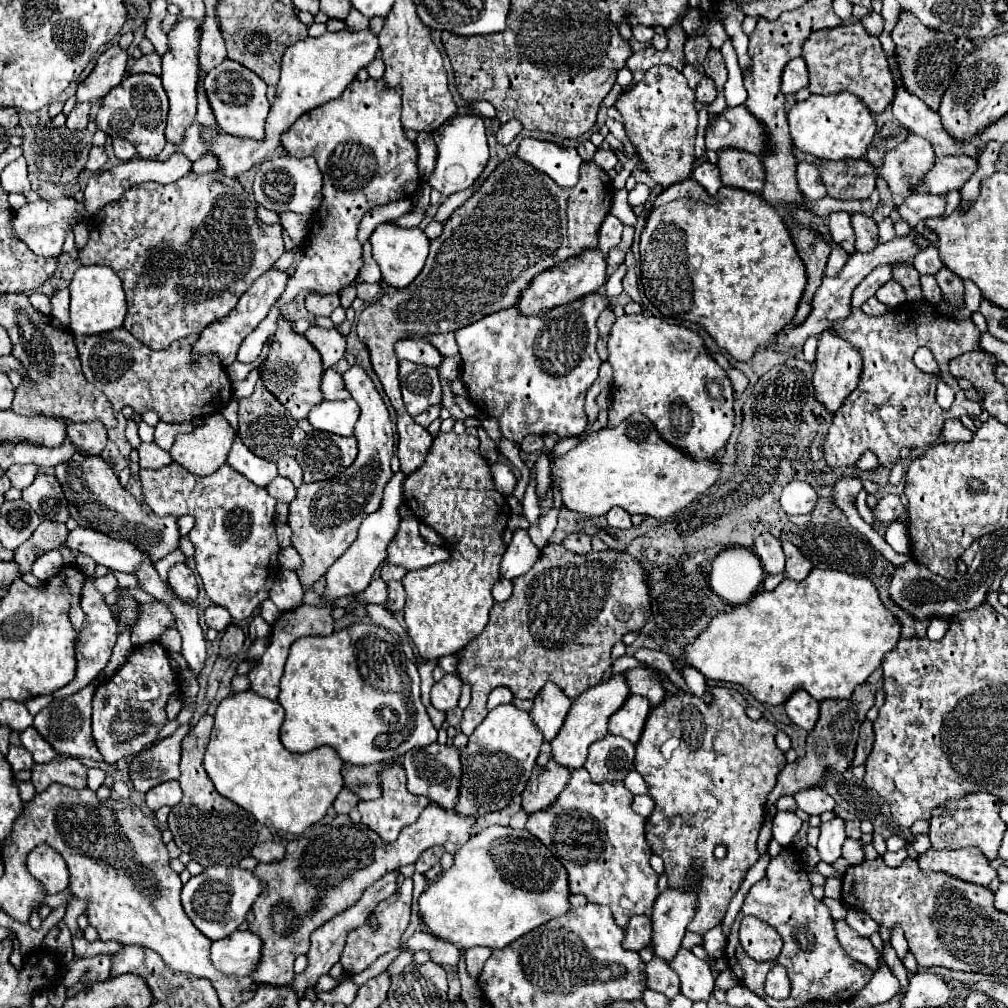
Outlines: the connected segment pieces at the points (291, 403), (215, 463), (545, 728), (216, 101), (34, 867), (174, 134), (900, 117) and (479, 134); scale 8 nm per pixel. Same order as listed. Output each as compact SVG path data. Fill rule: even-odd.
M283 316L279 318L279 328L275 332L273 348L265 360L261 370L261 378L265 386L279 398L279 402L291 412L295 420L307 418L309 410L323 402L323 392L321 392L321 378L323 378L323 364L319 358L319 352L299 334L291 330L291 322L285 320Z
M211 414L199 430L175 438L171 458L191 474L213 474L227 462L235 434L235 428L223 418L223 414Z
M547 682L541 688L541 692L535 698L531 718L543 732L545 742L551 742L551 738L555 738L569 708L571 708L571 698L567 698L555 682Z
M225 58L217 68L213 68L205 76L205 90L209 104L213 108L213 114L217 118L217 124L223 132L237 136L237 138L249 138L261 142L265 138L265 124L269 116L269 102L267 102L267 84L253 74L243 64Z
M39 844L29 852L27 870L45 886L47 894L57 894L69 884L69 870L65 860L47 844Z
M179 20L169 36L169 50L163 54L163 88L169 96L169 118L165 128L165 138L171 144L183 142L185 130L195 122L197 106L197 52L199 52L199 24L195 20Z
M899 86L893 98L893 116L901 126L911 130L913 134L923 136L933 144L935 156L949 154L967 154L977 158L977 148L973 142L951 142L951 136L943 130L939 114L931 110L921 98L909 92L905 86Z
M465 114L465 116L453 116L449 118L439 130L433 134L437 144L437 164L433 174L429 176L429 186L439 190L443 196L449 196L453 192L469 188L479 174L483 172L487 160L489 160L489 146L485 136L485 124L481 116L477 114ZM459 132L459 134L457 134Z

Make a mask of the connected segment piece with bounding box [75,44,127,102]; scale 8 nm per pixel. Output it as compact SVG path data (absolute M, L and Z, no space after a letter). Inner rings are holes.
M117 44L107 48L99 56L93 72L79 84L75 100L95 102L103 98L111 88L115 88L121 82L125 68L127 68L127 52Z

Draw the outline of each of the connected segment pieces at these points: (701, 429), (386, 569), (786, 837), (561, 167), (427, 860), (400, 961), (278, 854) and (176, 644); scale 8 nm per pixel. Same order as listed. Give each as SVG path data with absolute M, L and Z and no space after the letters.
M647 312L625 314L615 320L607 348L609 364L613 366L613 402L609 406L611 428L633 412L641 412L655 424L663 440L689 450L695 458L711 458L725 446L735 426L735 390L727 372L713 360L713 356L709 356L699 332L683 326L671 326Z
M383 564L383 566L381 566L379 576L381 576L385 582L391 582L391 580L401 580L405 572L407 572L407 570L405 570L403 566L391 566L391 564Z
M777 812L773 818L773 838L781 846L789 846L801 828L801 818L793 812Z
M523 138L515 156L539 172L553 178L563 188L573 188L579 180L579 168L583 164L581 156L571 146L559 146L555 142Z
M435 846L435 848L429 848L419 856L419 860L415 862L415 870L417 872L427 872L429 868L433 868L435 864L439 864L439 860L441 860L441 856L443 856L443 852L445 852L445 848L443 846Z
M405 950L405 952L401 952L401 954L395 958L395 962L387 968L387 972L391 972L391 976L393 976L393 974L401 972L401 970L403 970L407 964L411 964L411 962L413 962L413 952L407 952L407 950Z
M263 842L263 844L255 844L253 850L251 850L251 856L257 860L257 862L277 862L281 860L285 854L285 848L283 844L279 842Z
M169 628L165 634L160 637L160 644L169 653L181 653L182 638L179 631Z

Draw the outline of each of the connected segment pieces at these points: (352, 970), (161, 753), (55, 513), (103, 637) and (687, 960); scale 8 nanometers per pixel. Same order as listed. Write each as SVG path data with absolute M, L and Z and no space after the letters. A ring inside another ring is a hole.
M406 878L403 881L400 891L394 893L387 900L383 900L383 904L378 904L375 908L375 912L371 914L375 920L377 920L377 926L367 922L363 924L361 928L353 930L349 936L347 936L347 944L345 944L345 950L341 952L341 964L345 968L345 972L349 974L359 974L363 970L367 970L379 956L399 948L401 944L401 936L407 928L407 921L410 921L412 910L412 894L413 894L413 880L412 878Z
M187 726L161 742L155 742L151 748L143 750L139 756L131 758L129 776L137 792L147 792L157 784L179 778L179 758L181 758L181 740L189 732Z
M37 474L35 482L23 490L23 500L41 516L41 520L69 520L65 494L53 474Z
M89 578L83 586L83 594L81 594L81 608L87 614L87 622L83 624L83 628L79 630L77 636L77 674L75 678L53 692L53 698L65 698L69 694L75 694L77 690L85 688L87 684L91 684L107 666L107 660L111 656L111 650L115 646L115 630L117 630L117 620L115 614L111 610L111 606L105 604L105 596L95 588L95 578Z
M681 948L669 966L681 978L681 994L689 1000L707 1000L713 992L715 976L705 960L699 960L691 950Z

